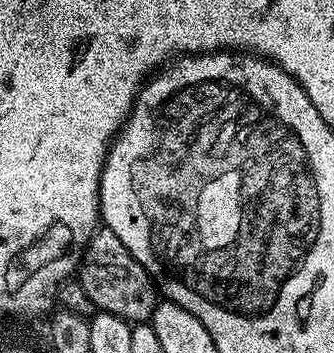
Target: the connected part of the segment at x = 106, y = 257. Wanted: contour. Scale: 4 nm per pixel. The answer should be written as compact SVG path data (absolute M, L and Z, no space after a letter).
M105 226L99 227L86 243L76 280L97 311L116 314L116 318L129 320L131 325L147 323L153 317L154 307L160 303L160 292L154 279L140 262L136 262L136 258L132 258L128 246L124 246L124 242L120 242L120 238Z

